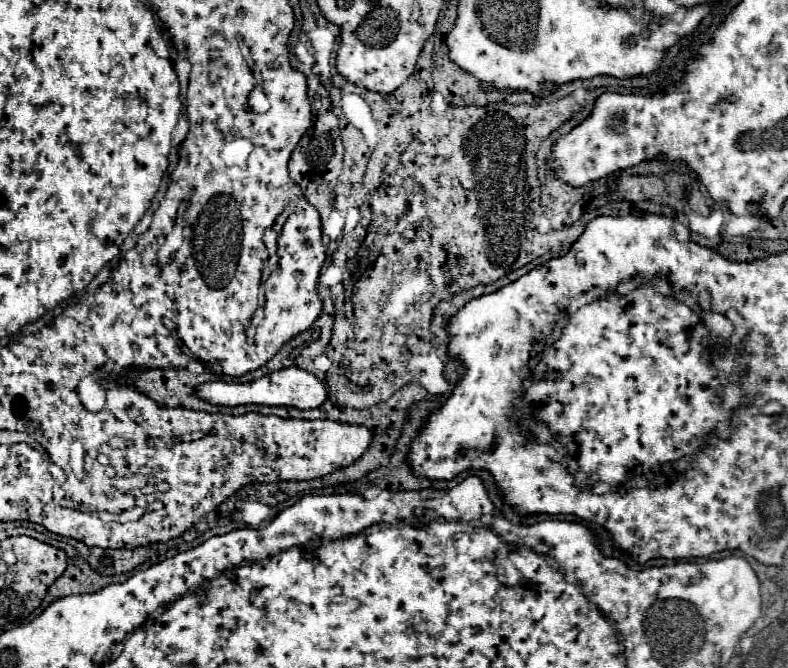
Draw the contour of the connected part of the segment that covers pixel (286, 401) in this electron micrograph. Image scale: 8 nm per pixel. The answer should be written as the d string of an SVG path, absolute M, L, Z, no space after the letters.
M282 368L278 372L266 374L262 378L256 378L252 382L240 384L240 382L226 382L226 380L212 380L202 382L194 388L194 394L214 406L240 406L240 404L258 404L258 406L294 406L300 410L318 408L326 398L326 388L316 380L314 374L302 370L302 368Z

